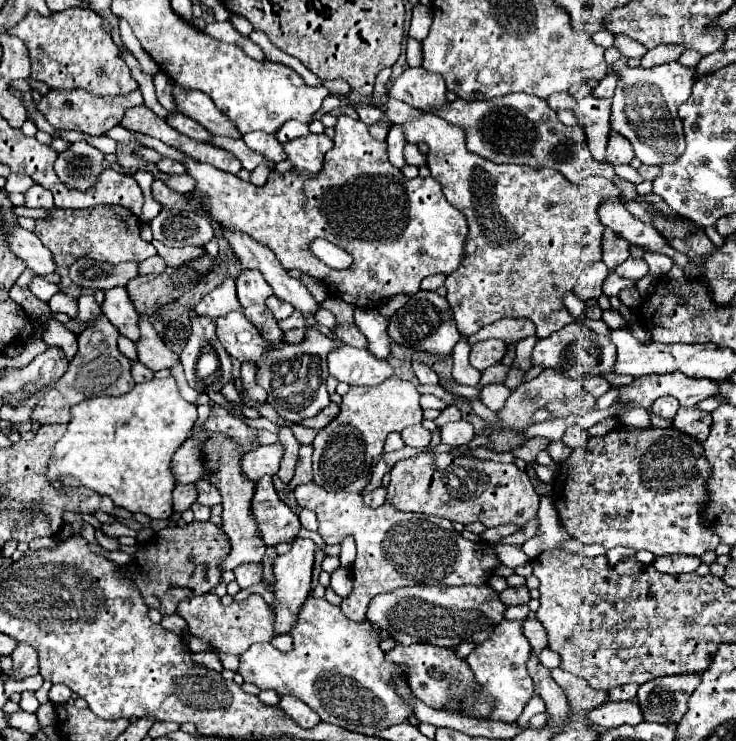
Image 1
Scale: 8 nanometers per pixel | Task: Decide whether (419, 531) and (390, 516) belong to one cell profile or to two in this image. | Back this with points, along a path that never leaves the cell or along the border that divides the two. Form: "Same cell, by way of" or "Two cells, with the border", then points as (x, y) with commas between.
Same cell, by way of (404, 522)

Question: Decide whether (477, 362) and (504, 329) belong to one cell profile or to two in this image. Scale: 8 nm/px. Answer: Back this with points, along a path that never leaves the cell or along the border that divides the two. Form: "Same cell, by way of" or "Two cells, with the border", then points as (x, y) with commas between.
Two cells, with the border (472, 347), (475, 344), (477, 344), (477, 342), (482, 342), (490, 339), (499, 339), (504, 340), (506, 342), (506, 344), (508, 345), (509, 353)

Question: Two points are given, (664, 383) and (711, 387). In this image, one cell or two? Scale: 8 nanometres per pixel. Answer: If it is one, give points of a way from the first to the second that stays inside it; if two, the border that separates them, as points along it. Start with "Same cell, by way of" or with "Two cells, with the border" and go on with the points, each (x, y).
Same cell, by way of (688, 383)

